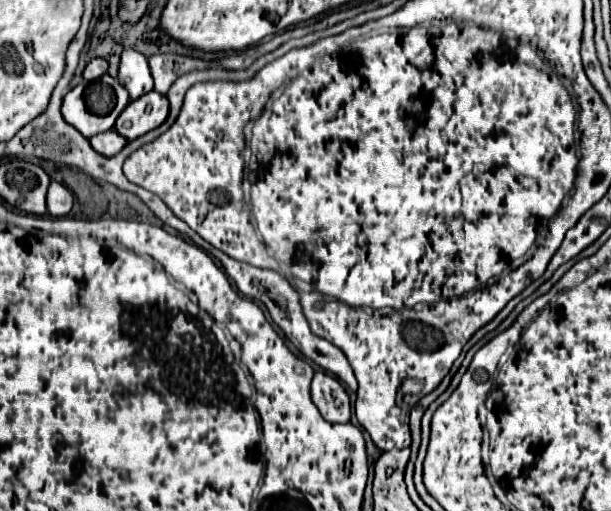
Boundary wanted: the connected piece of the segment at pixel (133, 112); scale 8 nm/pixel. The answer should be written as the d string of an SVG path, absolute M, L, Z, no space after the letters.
M149 92L133 100L131 106L123 110L123 114L119 116L119 122L115 122L115 130L127 140L135 140L147 134L149 130L161 126L167 114L169 114L167 98L163 94Z

